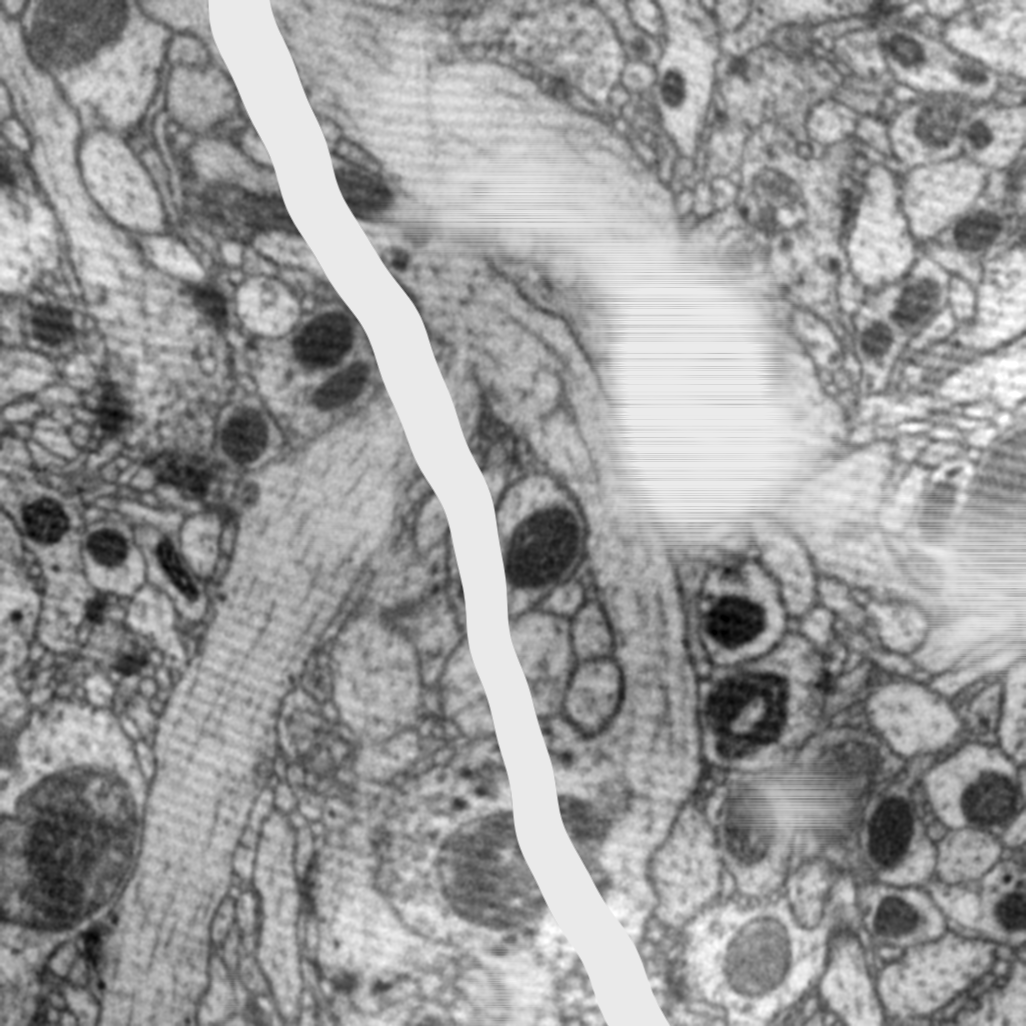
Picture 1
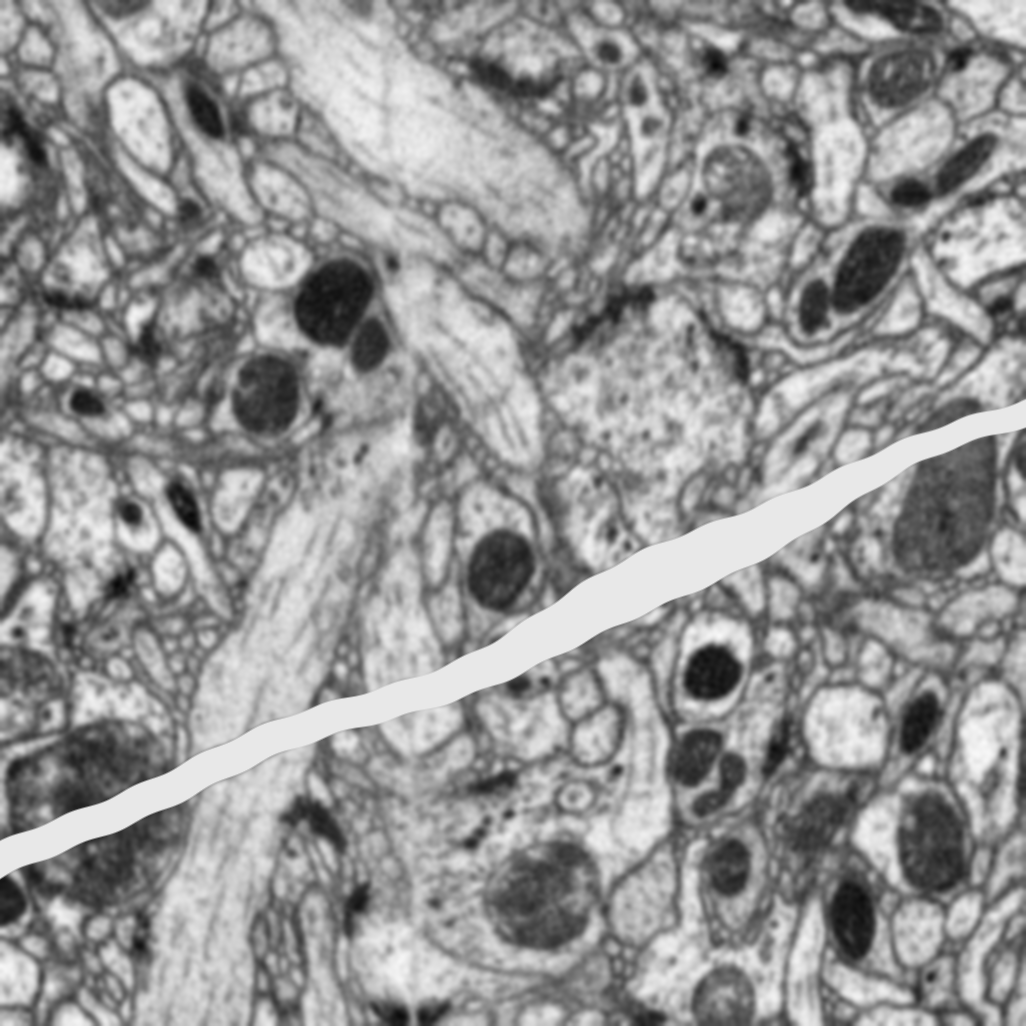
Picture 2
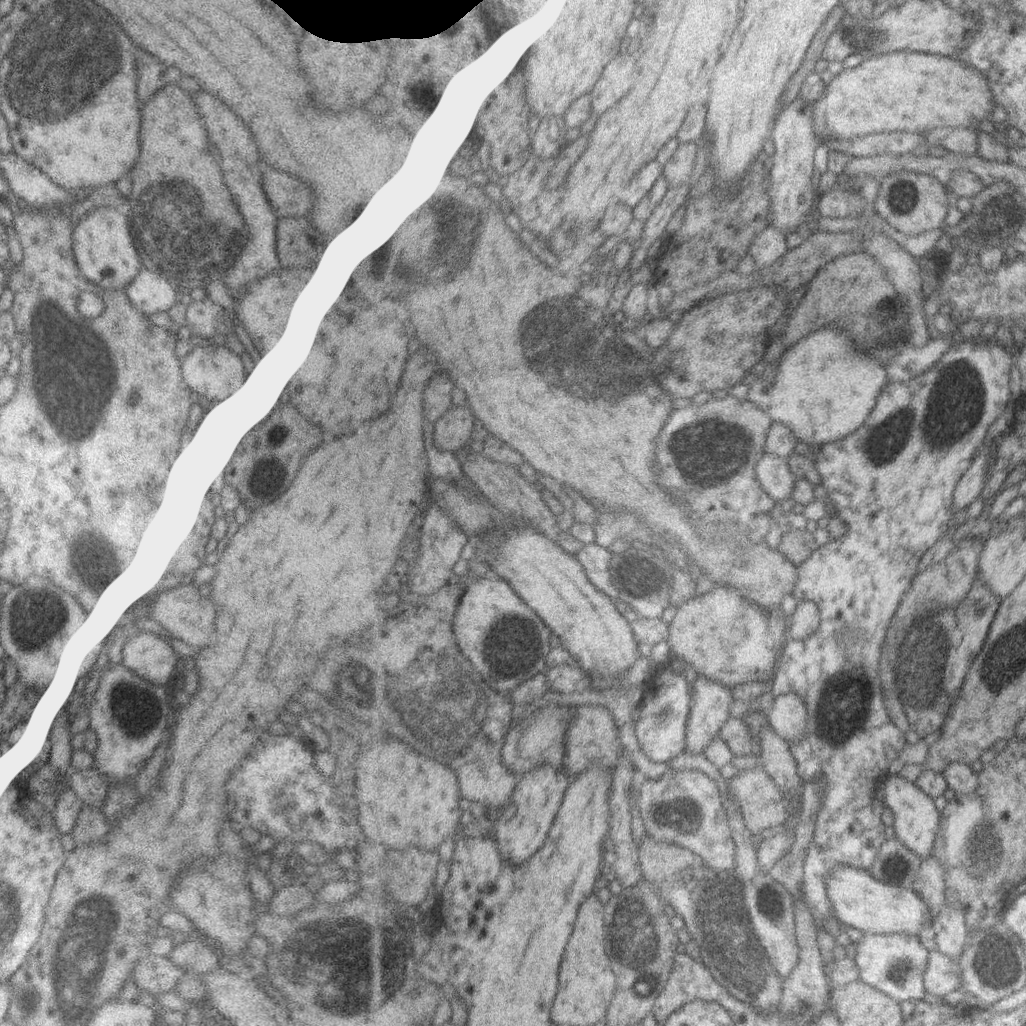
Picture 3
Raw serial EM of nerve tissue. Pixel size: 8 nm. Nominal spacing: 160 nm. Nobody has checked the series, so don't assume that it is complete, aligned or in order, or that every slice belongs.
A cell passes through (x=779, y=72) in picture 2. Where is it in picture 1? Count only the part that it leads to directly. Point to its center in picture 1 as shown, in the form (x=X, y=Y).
(x=833, y=121)

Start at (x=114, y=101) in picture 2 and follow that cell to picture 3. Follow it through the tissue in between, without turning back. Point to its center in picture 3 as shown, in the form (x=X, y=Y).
(x=103, y=245)

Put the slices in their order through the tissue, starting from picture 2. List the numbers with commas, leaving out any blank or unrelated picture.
2, 1, 3

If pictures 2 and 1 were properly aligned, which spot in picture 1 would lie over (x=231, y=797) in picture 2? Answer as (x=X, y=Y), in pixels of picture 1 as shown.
(x=190, y=794)

